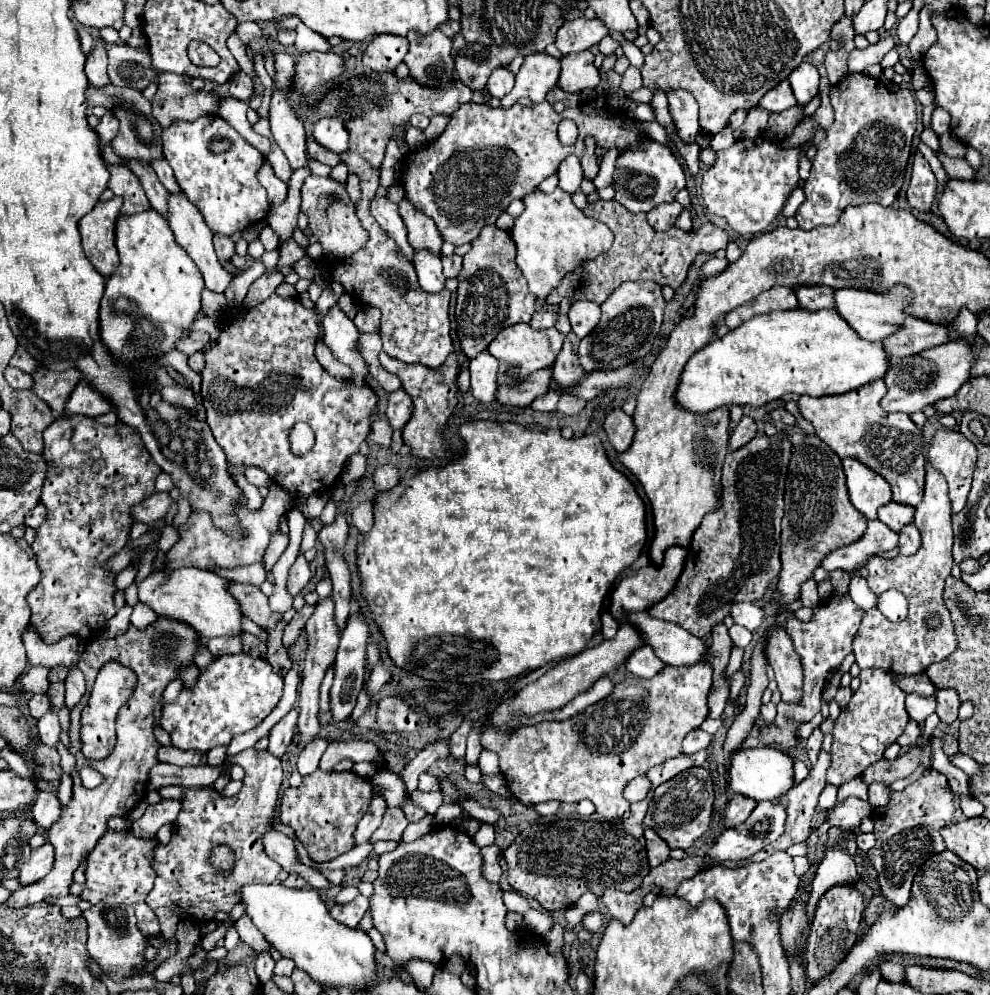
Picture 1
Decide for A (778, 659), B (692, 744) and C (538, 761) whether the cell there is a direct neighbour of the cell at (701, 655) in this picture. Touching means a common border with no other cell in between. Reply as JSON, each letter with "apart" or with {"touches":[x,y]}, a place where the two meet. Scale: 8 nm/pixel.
{"A":"apart","B":"apart","C":{"touches":[688,666]}}

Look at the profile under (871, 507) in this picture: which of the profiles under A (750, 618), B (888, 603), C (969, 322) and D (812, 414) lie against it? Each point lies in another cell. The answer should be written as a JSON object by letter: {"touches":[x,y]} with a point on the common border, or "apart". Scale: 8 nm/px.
{"A":"apart","B":"apart","C":"apart","D":{"touches":[873,471]}}

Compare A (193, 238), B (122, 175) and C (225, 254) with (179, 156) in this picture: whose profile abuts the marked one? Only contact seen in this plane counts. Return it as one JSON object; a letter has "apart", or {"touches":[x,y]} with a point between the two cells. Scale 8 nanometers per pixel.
{"A":{"touches":[199,212]},"B":"apart","C":{"touches":[222,235]}}

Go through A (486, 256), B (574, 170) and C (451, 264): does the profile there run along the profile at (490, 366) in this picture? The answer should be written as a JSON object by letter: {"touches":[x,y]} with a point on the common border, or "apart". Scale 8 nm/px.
{"A":{"touches":[479,353]},"B":"apart","C":"apart"}

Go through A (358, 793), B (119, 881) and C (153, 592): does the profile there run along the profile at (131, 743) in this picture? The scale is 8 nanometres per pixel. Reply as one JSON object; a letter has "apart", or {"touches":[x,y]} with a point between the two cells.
{"A":"apart","B":{"touches":[96,843]},"C":{"touches":[185,623]}}

